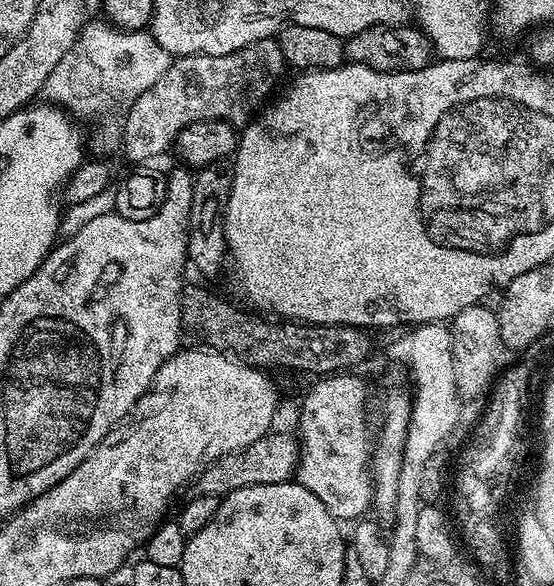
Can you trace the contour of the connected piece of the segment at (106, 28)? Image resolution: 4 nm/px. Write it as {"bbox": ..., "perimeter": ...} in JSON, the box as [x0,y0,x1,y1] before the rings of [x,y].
{"bbox":[42,20,174,119],"perimeter":[[[93,20],[82,28],[70,52],[66,52],[62,60],[58,60],[54,72],[50,72],[46,80],[42,94],[43,97],[48,97],[45,99],[49,103],[67,110],[77,119],[104,118],[107,114],[115,112],[116,106],[112,102],[131,103],[132,99],[139,96],[146,88],[162,80],[162,76],[171,68],[173,61],[174,56],[166,52],[166,48],[162,48],[162,44],[158,44],[158,40],[154,40],[151,33],[144,30],[121,30],[113,28],[107,21]]]}

